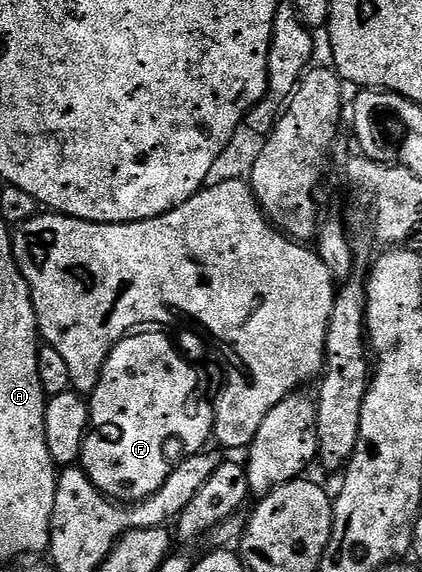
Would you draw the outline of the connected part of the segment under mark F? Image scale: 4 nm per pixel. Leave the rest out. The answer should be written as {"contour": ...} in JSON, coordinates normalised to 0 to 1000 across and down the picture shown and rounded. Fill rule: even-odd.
{"contour":[[[322,579],[310,586],[294,589],[265,612],[251,628],[251,635],[242,642],[242,656],[227,682],[213,689],[213,713],[218,717],[218,741],[209,753],[209,766],[199,771],[199,787],[190,797],[187,811],[211,837],[223,844],[227,855],[239,855],[254,869],[268,876],[287,879],[310,879],[334,876],[355,865],[365,865],[365,858],[374,858],[384,851],[384,844],[393,844],[393,837],[408,825],[427,815],[427,811],[445,799],[455,799],[462,792],[476,790],[486,783],[483,778],[507,757],[512,740],[512,717],[507,701],[491,694],[474,682],[474,659],[467,640],[453,631],[436,631],[429,624],[419,624],[403,607],[400,594],[389,593],[389,579]]]}

